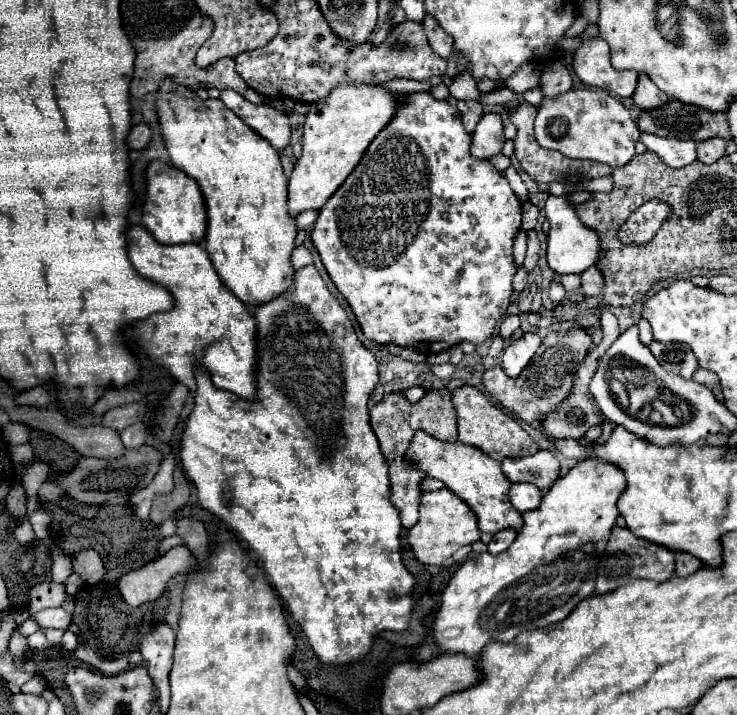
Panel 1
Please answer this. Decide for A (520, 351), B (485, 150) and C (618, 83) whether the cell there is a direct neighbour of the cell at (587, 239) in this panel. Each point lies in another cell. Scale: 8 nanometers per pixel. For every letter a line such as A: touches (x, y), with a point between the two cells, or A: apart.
A: apart
B: apart
C: apart

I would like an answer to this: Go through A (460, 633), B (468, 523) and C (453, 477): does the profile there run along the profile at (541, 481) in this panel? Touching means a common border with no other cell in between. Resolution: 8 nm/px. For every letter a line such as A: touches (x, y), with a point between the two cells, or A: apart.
A: touches (551, 486)
B: apart
C: touches (505, 474)

